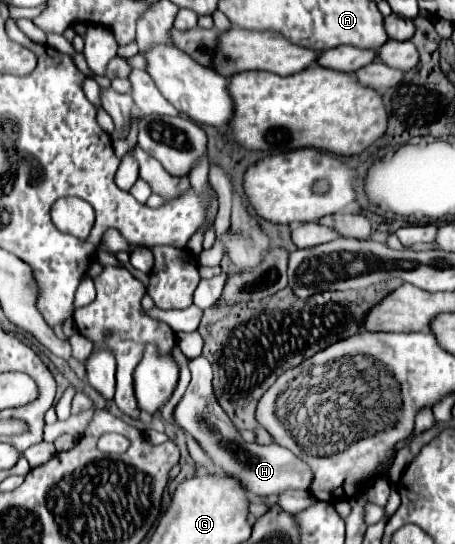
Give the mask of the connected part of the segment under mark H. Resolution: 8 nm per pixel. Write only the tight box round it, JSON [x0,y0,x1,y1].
[174,356,312,498]

